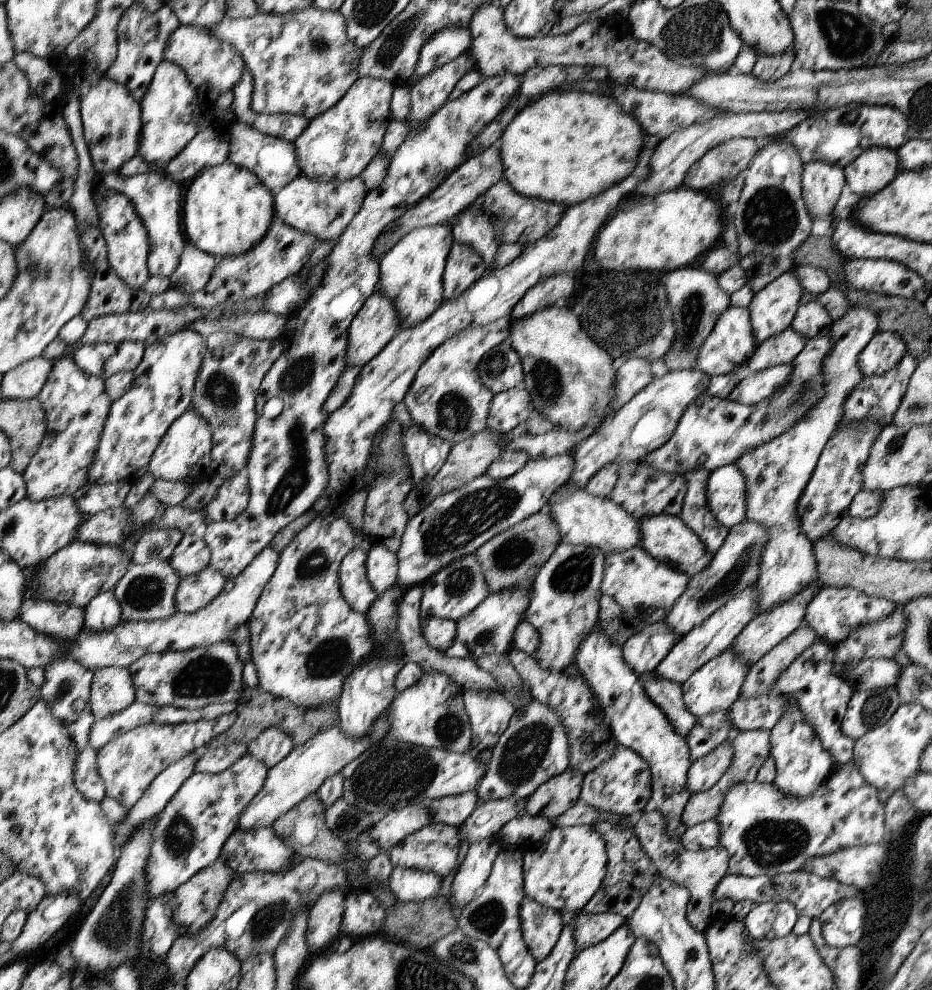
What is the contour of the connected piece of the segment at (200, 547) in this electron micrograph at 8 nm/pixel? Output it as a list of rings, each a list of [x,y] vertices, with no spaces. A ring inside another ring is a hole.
[[[184,535],[174,549],[169,562],[180,577],[198,574],[209,566],[211,552],[202,536]]]

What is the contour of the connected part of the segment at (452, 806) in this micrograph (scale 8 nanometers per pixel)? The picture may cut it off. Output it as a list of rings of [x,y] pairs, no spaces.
[[[470,789],[462,794],[428,802],[429,809],[433,814],[433,822],[455,826],[459,829],[459,826],[476,808],[478,799],[477,792],[474,789]]]

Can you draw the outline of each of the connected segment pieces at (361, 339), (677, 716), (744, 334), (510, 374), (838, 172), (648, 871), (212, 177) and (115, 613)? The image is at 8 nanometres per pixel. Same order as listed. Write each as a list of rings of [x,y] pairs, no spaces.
[[[379,288],[372,293],[357,316],[349,326],[348,350],[345,354],[346,369],[350,367],[363,367],[373,360],[377,354],[394,338],[399,331],[399,316],[393,302],[379,292]]]
[[[653,672],[642,676],[648,696],[668,717],[676,734],[686,738],[696,724],[695,717],[684,704],[682,687],[675,682],[660,679]]]
[[[730,305],[716,321],[713,331],[702,345],[695,364],[696,368],[711,377],[727,375],[742,367],[757,349],[757,340],[753,333],[748,307]]]
[[[509,339],[485,352],[478,363],[480,380],[493,395],[521,386],[523,361]]]
[[[818,160],[803,165],[802,196],[812,220],[834,219],[835,204],[844,184],[845,172],[838,165]]]
[[[602,820],[595,822],[592,826],[606,841],[608,868],[602,886],[586,903],[582,911],[586,914],[612,913],[620,915],[627,923],[655,881],[657,874],[655,864],[645,853],[635,831],[630,827],[621,827],[613,820]]]
[[[224,161],[215,167],[208,167],[188,183],[185,200],[185,227],[187,237],[199,249],[217,257],[233,257],[248,253],[258,245],[269,232],[276,219],[274,194],[247,168],[236,166],[233,162]]]
[[[113,589],[100,593],[84,609],[84,626],[89,631],[96,633],[114,630],[123,620],[121,603]]]

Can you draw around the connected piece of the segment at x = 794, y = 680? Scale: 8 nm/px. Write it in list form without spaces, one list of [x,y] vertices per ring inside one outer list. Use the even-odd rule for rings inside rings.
[[[818,640],[810,648],[807,648],[781,673],[778,680],[769,686],[769,692],[786,694],[786,696],[792,695],[796,698],[798,706],[805,714],[805,721],[813,726],[818,740],[831,754],[836,767],[853,760],[855,741],[842,734],[840,723],[854,690],[850,684],[833,673],[832,646],[825,641]]]

